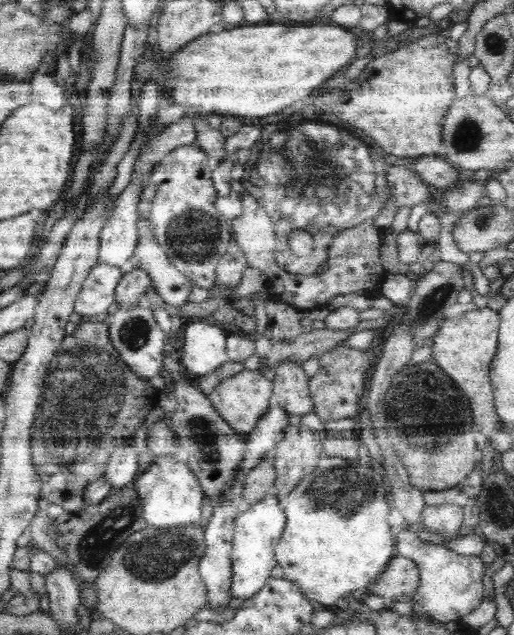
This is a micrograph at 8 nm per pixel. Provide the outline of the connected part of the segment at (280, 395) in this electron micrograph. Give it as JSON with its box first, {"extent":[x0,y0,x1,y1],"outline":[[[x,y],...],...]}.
{"extent":[270,361,315,416],"outline":[[[285,361],[275,368],[273,394],[270,405],[282,408],[290,416],[303,416],[315,412],[315,405],[308,388],[309,377],[295,361]]]}

